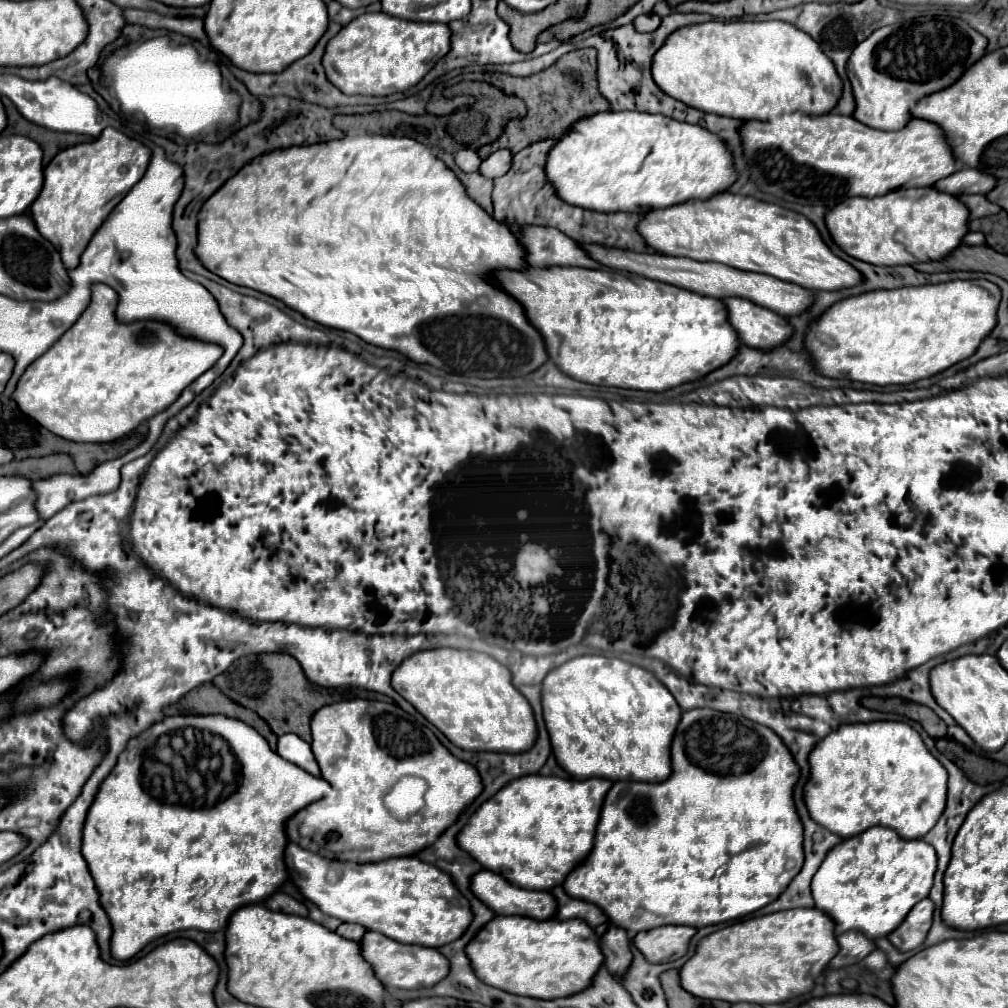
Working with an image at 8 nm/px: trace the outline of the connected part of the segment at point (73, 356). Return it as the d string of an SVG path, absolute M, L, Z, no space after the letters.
M95 283L91 291L93 295L89 307L83 311L77 323L65 331L65 335L23 373L13 399L23 413L63 439L107 443L131 433L143 421L155 417L171 403L175 403L183 389L187 389L197 377L201 377L219 361L223 347L217 343L179 335L179 331L167 321L145 319L121 323L115 315L119 303L117 291L105 283Z

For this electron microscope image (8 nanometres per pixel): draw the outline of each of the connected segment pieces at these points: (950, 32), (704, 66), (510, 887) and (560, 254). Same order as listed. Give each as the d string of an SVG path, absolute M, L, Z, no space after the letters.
M925 13L917 19L873 31L847 63L857 101L855 119L883 131L899 131L913 119L911 109L927 95L951 87L987 53L987 37L961 17Z
M709 21L679 29L675 35L671 35L671 39L667 39L663 49L655 53L653 79L667 95L679 99L681 103L705 113L725 115L741 121L767 121L771 117L795 111L805 115L827 115L837 107L843 93L843 81L837 75L831 59L827 59L827 55L823 55L819 49L819 43L805 31L785 21Z
M479 871L471 879L471 891L495 911L495 915L523 915L537 921L553 919L557 901L549 891L521 889L493 871Z
M527 227L517 237L527 247L527 263L533 267L585 267L609 269L595 261L575 239L553 227Z

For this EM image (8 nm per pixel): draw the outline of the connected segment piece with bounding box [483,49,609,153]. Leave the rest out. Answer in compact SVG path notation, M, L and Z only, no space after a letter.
M579 49L563 55L555 65L549 69L531 75L531 77L511 77L503 73L483 73L485 81L491 81L495 87L501 91L507 91L509 95L515 95L525 101L527 105L527 117L521 119L519 123L511 121L507 125L505 133L499 137L499 147L505 147L513 153L521 151L523 147L539 141L539 139L549 139L549 137L561 137L571 127L583 119L591 117L595 113L609 111L607 99L599 95L597 89L597 51L595 49Z

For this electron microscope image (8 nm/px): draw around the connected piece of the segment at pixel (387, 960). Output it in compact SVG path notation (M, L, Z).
M367 931L361 943L363 943L363 953L367 955L367 961L375 967L375 975L379 975L383 983L387 983L387 987L393 985L397 989L413 991L413 989L433 987L449 975L449 961L437 949L395 943L393 939L387 939L385 935L379 935L375 931L373 933Z

